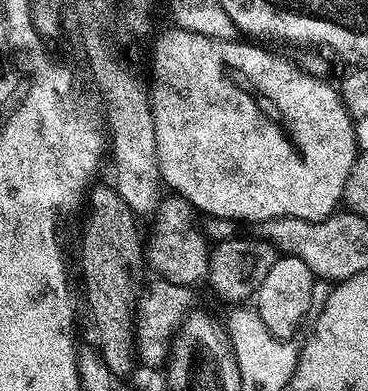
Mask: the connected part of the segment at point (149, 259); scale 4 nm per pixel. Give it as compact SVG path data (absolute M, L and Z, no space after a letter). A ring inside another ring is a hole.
M172 193L161 198L154 211L156 220L152 228L146 231L146 263L149 268L156 270L155 274L161 279L170 281L179 287L191 288L208 274L209 240L202 230L201 224L196 224L197 212L192 204Z

